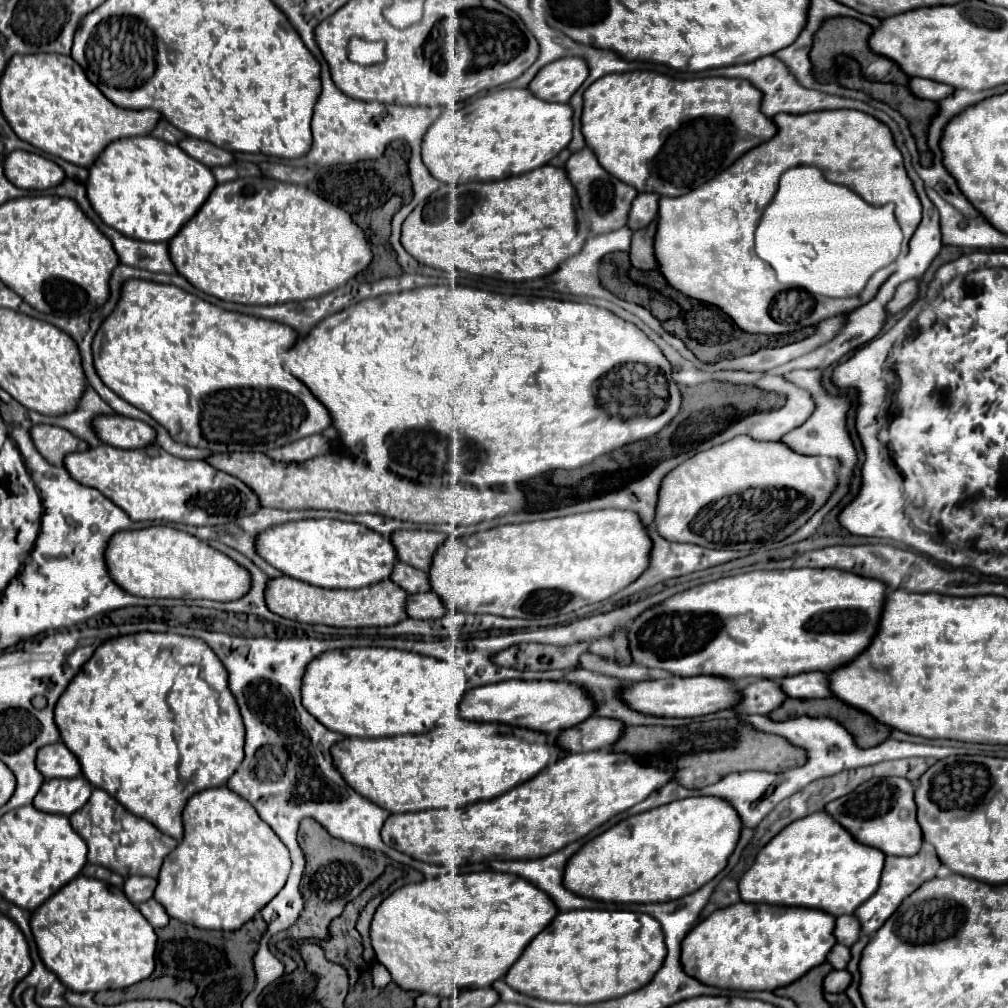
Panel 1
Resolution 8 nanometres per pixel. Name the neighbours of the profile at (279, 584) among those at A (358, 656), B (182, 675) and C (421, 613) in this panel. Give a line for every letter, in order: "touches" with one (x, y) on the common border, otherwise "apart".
A: apart
B: apart
C: touches (404, 605)

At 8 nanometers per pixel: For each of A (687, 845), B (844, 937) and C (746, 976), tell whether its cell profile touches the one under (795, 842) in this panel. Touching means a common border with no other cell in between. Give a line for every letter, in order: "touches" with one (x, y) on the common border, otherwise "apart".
A: apart
B: touches (844, 914)
C: touches (790, 905)

